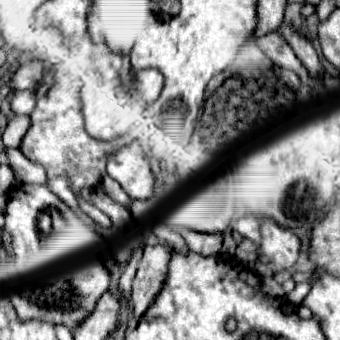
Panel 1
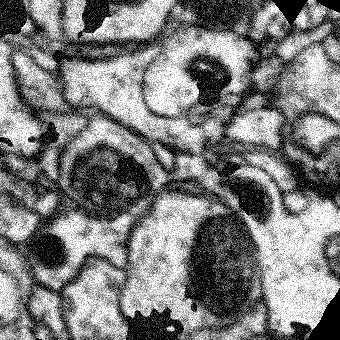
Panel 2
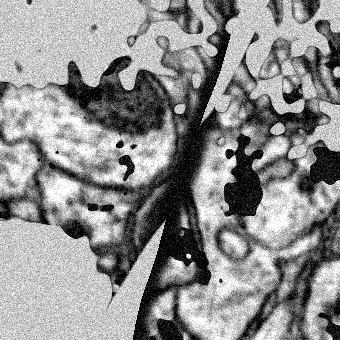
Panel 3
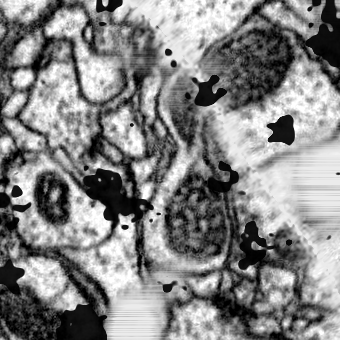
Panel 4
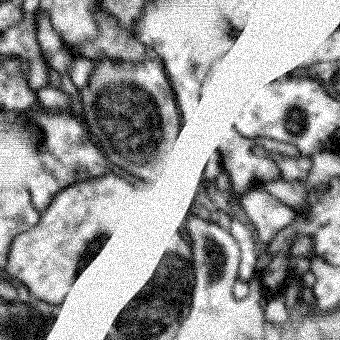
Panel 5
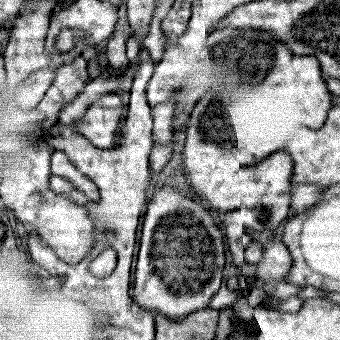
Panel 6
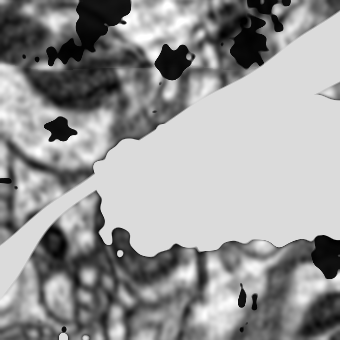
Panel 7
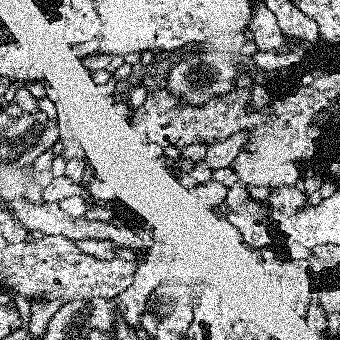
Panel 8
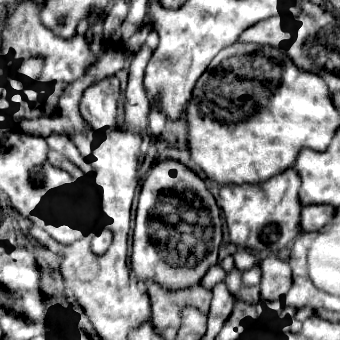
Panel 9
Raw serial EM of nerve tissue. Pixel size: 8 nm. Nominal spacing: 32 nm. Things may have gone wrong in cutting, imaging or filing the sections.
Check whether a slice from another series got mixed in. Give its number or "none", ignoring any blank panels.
8

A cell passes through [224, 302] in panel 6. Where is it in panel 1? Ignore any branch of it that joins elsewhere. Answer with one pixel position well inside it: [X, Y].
[207, 245]

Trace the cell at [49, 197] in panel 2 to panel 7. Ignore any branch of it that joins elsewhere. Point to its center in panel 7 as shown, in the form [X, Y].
[88, 276]

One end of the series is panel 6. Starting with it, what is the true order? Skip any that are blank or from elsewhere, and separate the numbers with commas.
6, 3, 9, 7, 5, 2, 4, 1

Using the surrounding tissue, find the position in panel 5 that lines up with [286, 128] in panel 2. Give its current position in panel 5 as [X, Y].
[281, 228]

